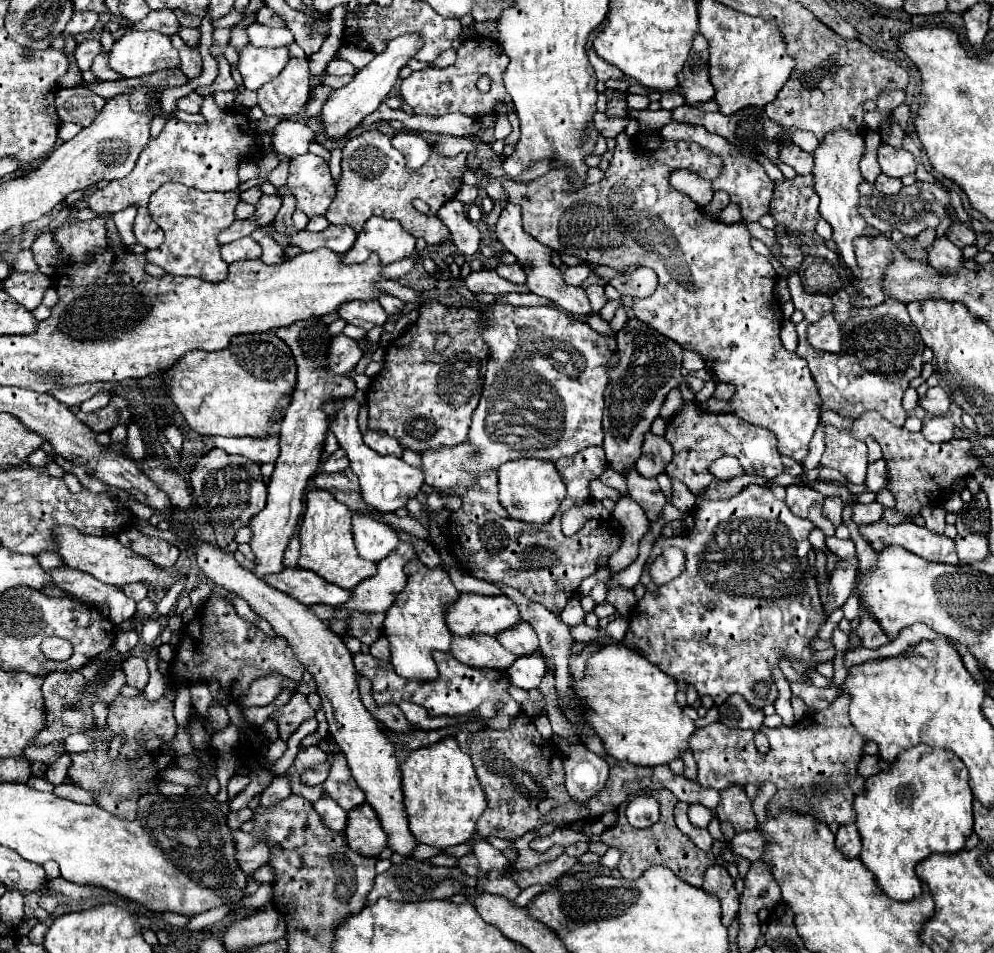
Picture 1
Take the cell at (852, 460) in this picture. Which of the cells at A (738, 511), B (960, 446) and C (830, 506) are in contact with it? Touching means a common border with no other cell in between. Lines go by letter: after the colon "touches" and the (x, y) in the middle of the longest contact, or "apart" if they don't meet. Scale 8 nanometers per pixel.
A: apart
B: touches (854, 437)
C: apart

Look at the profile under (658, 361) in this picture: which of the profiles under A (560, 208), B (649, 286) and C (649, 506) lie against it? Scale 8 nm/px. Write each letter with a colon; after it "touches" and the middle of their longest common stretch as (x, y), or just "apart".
A: touches (660, 332)
B: apart
C: touches (628, 469)

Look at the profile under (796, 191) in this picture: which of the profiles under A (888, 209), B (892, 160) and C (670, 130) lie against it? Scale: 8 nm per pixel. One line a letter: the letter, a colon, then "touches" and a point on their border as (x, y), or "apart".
A: apart
B: apart
C: touches (771, 199)

